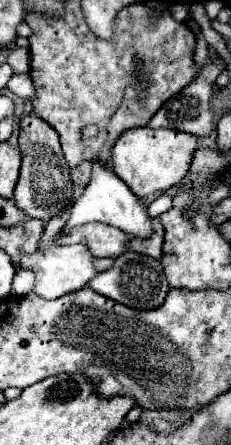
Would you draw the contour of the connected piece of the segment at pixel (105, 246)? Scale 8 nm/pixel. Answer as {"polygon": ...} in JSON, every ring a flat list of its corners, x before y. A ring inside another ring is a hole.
{"polygon":[[103,223,83,225,83,227,75,229,75,233,71,233,71,237,63,237,63,245,83,243,91,249,91,253,95,257,113,257,113,259,127,253,129,241,131,241,131,237,127,237,123,231,119,231,111,225,103,225]]}

